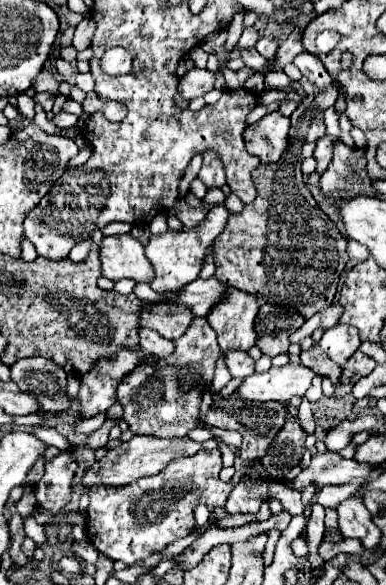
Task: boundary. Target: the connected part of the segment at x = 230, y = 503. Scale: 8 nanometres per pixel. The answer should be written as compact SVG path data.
M249 474L255 484L237 484L227 498L225 510L229 514L255 514L263 502L271 502L273 494L269 492L269 484L265 476Z

